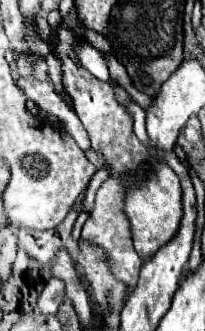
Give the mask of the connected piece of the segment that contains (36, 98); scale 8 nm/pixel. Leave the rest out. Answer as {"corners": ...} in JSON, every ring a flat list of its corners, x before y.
{"corners":[[18,76,16,86,28,100,32,100,38,106,40,114,44,114,44,116,52,114,52,116,64,120,66,122,64,130,68,130,68,134,72,134,72,138,76,138,76,142,78,142,78,146,82,150,92,148,90,138,88,138,80,118,64,104,64,100,54,92,50,82,38,82,38,78,22,78,22,76]]}

